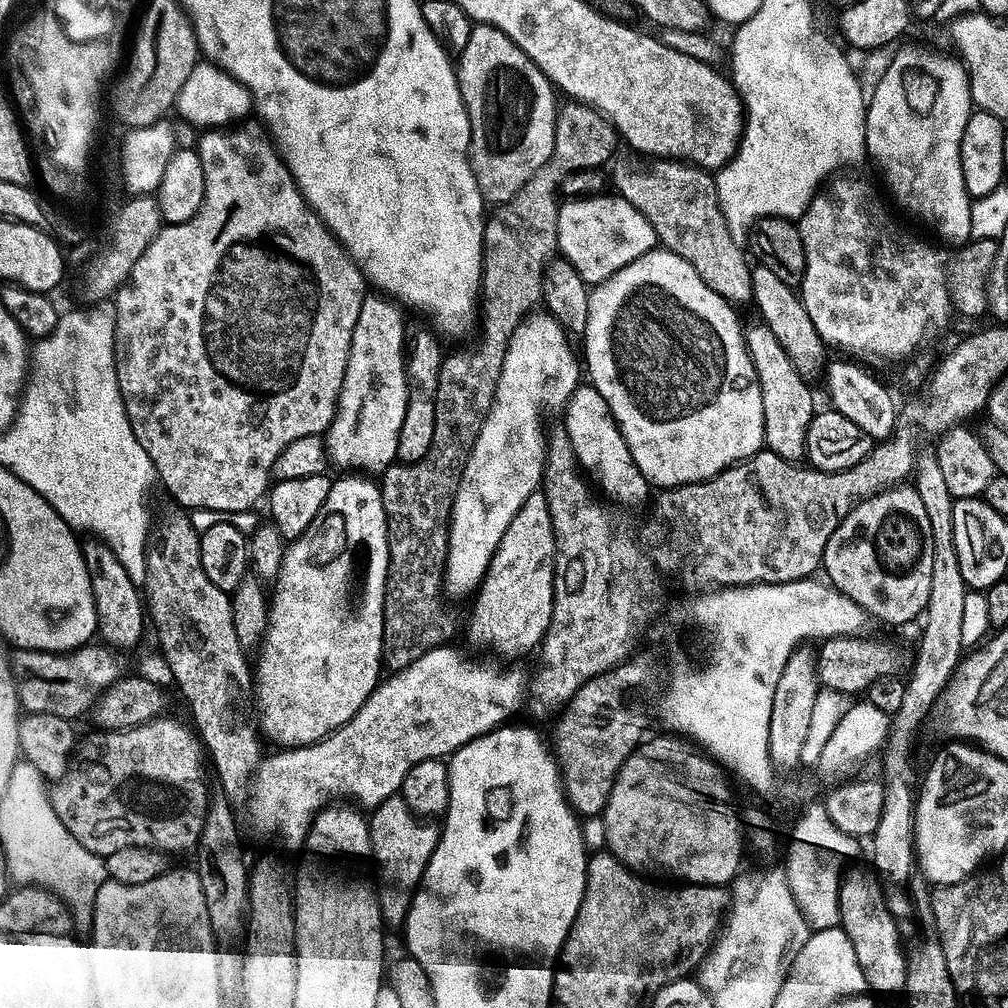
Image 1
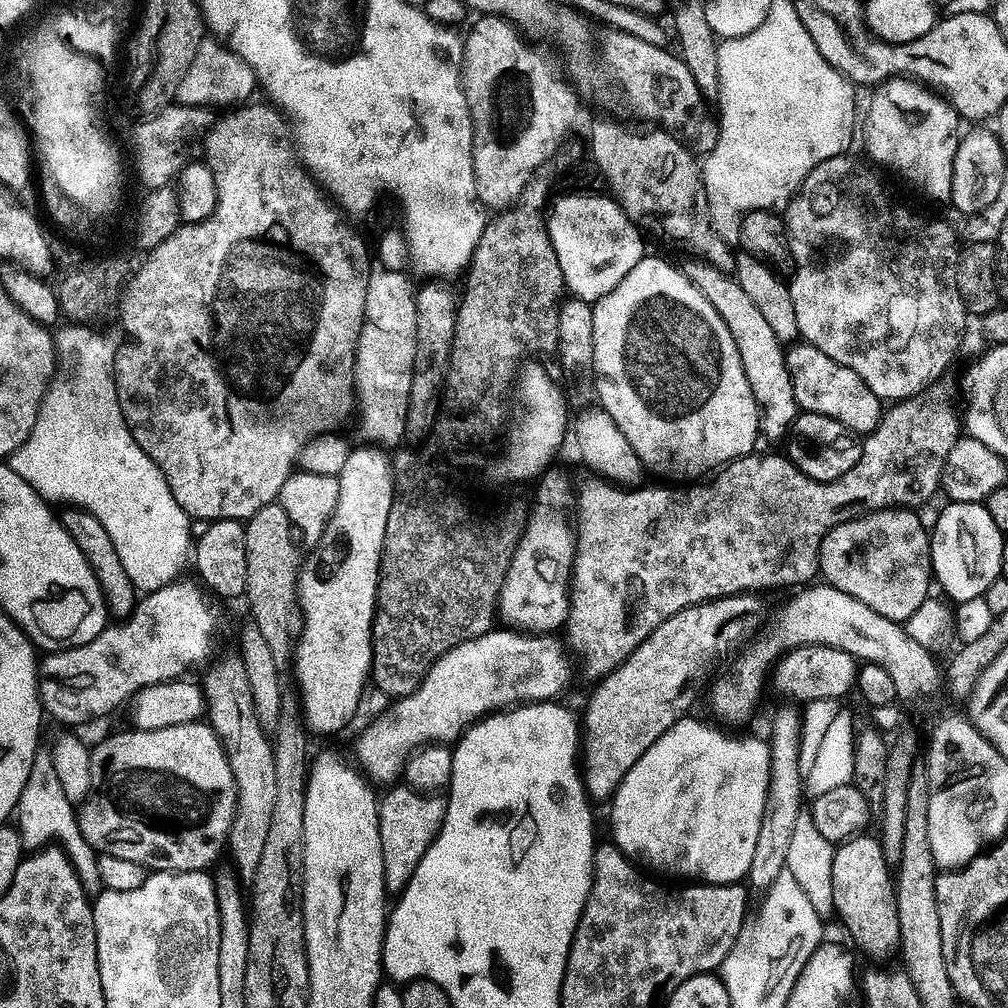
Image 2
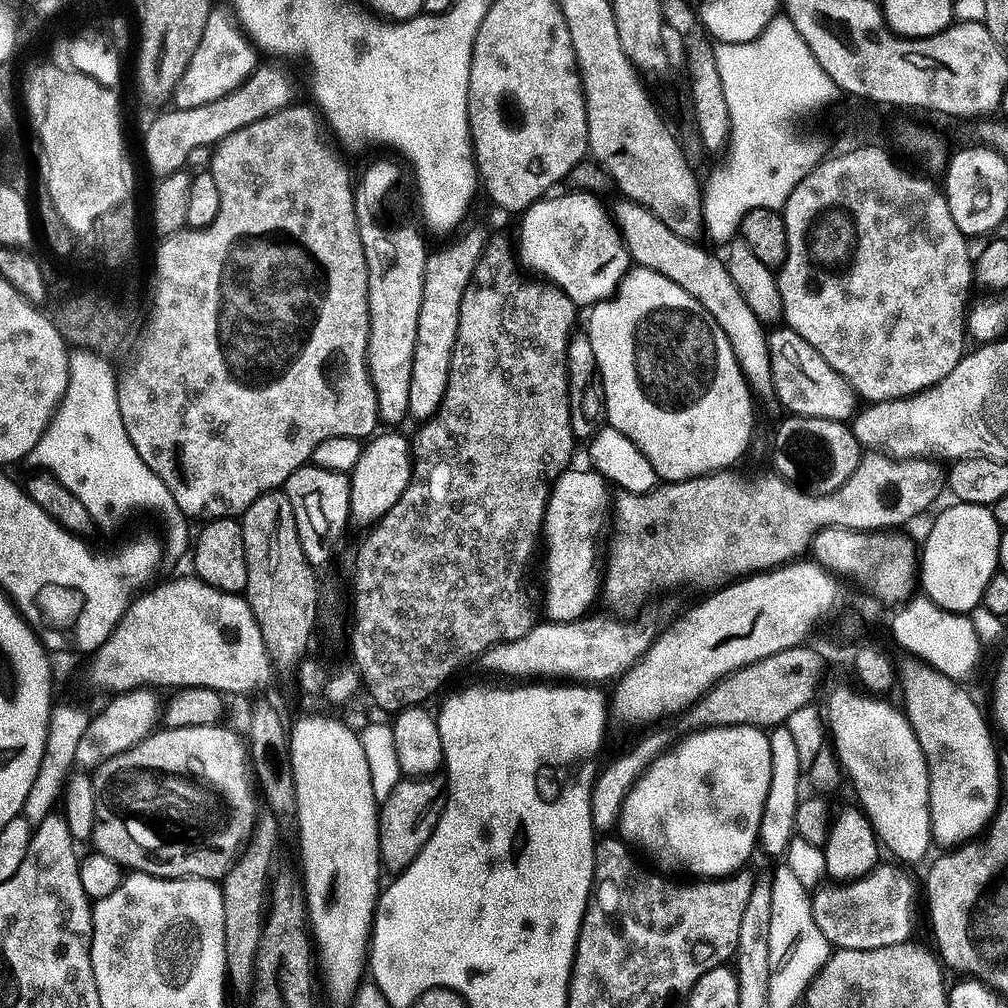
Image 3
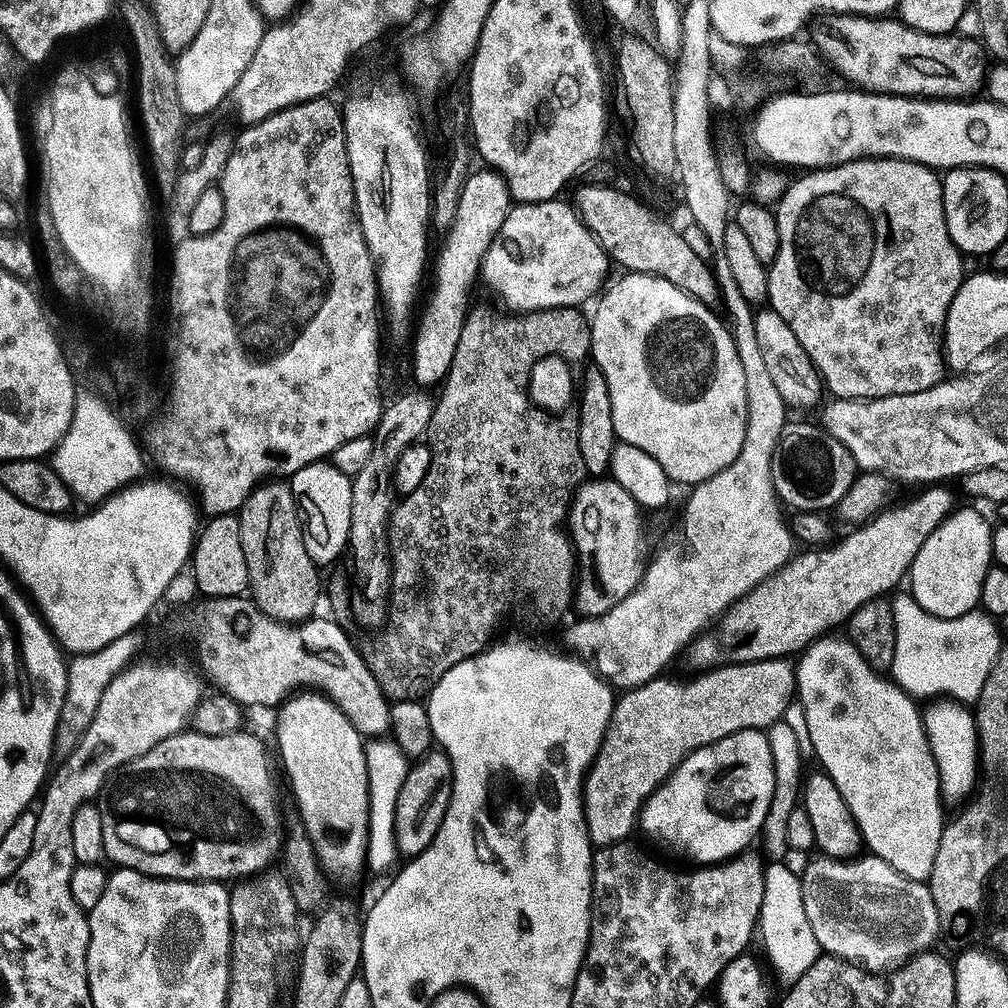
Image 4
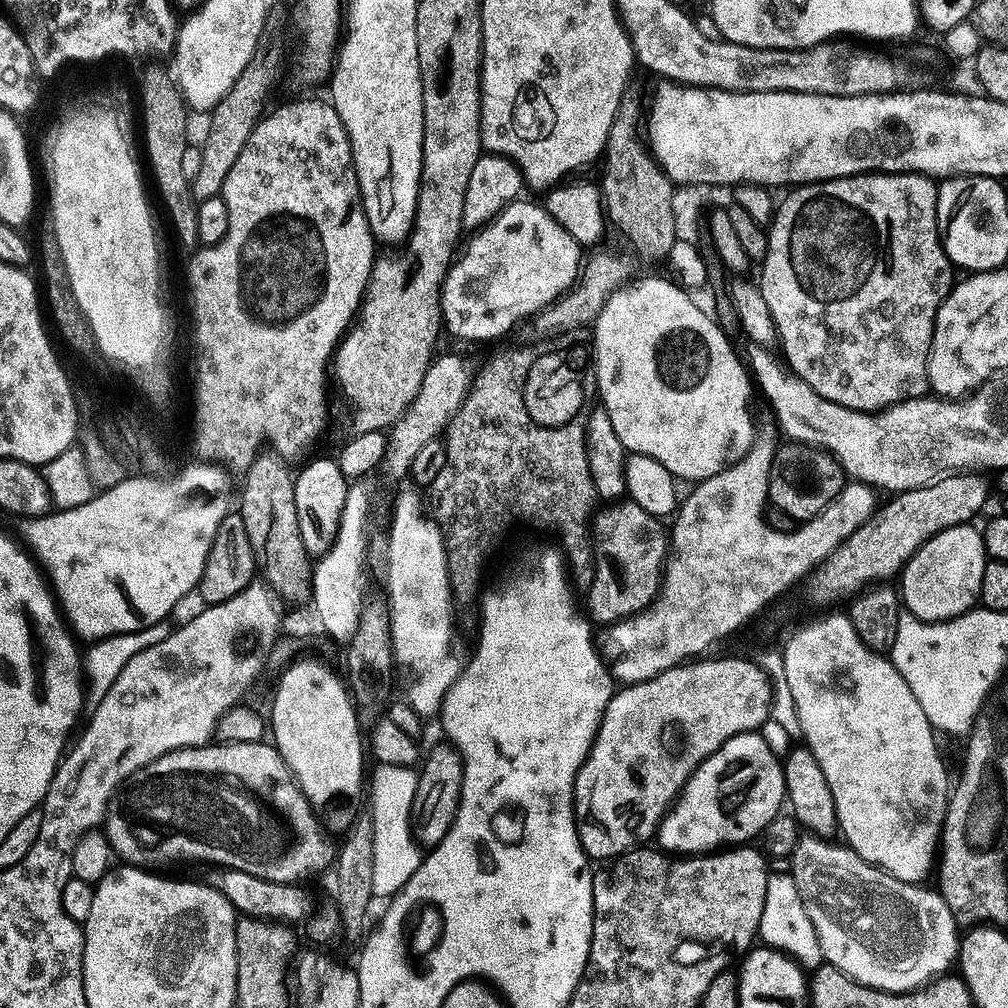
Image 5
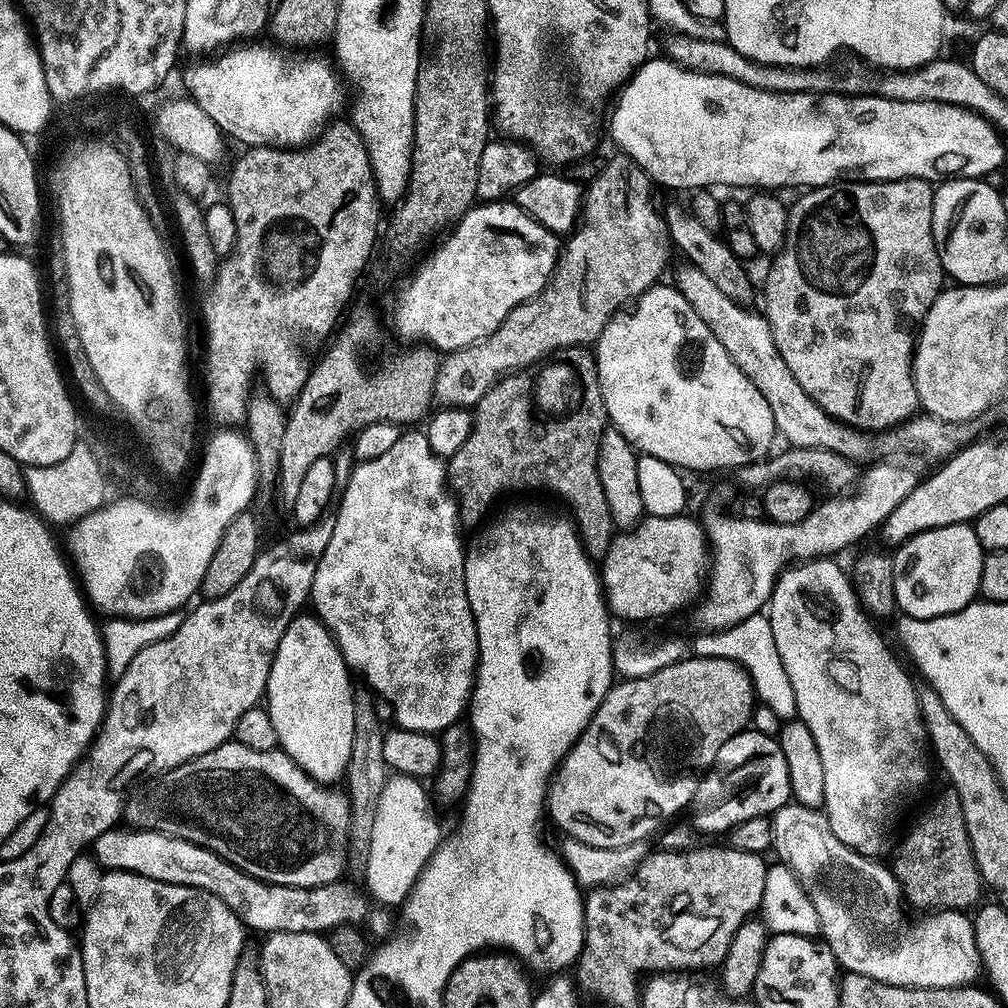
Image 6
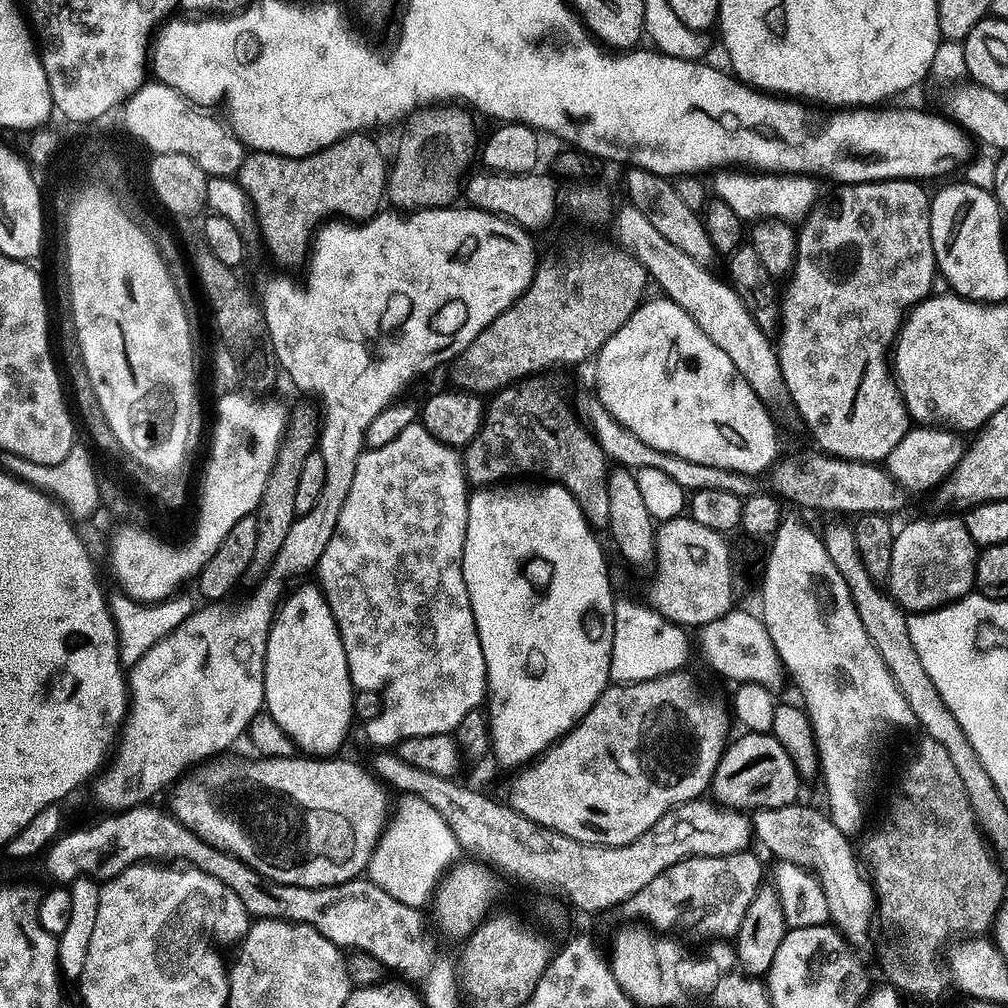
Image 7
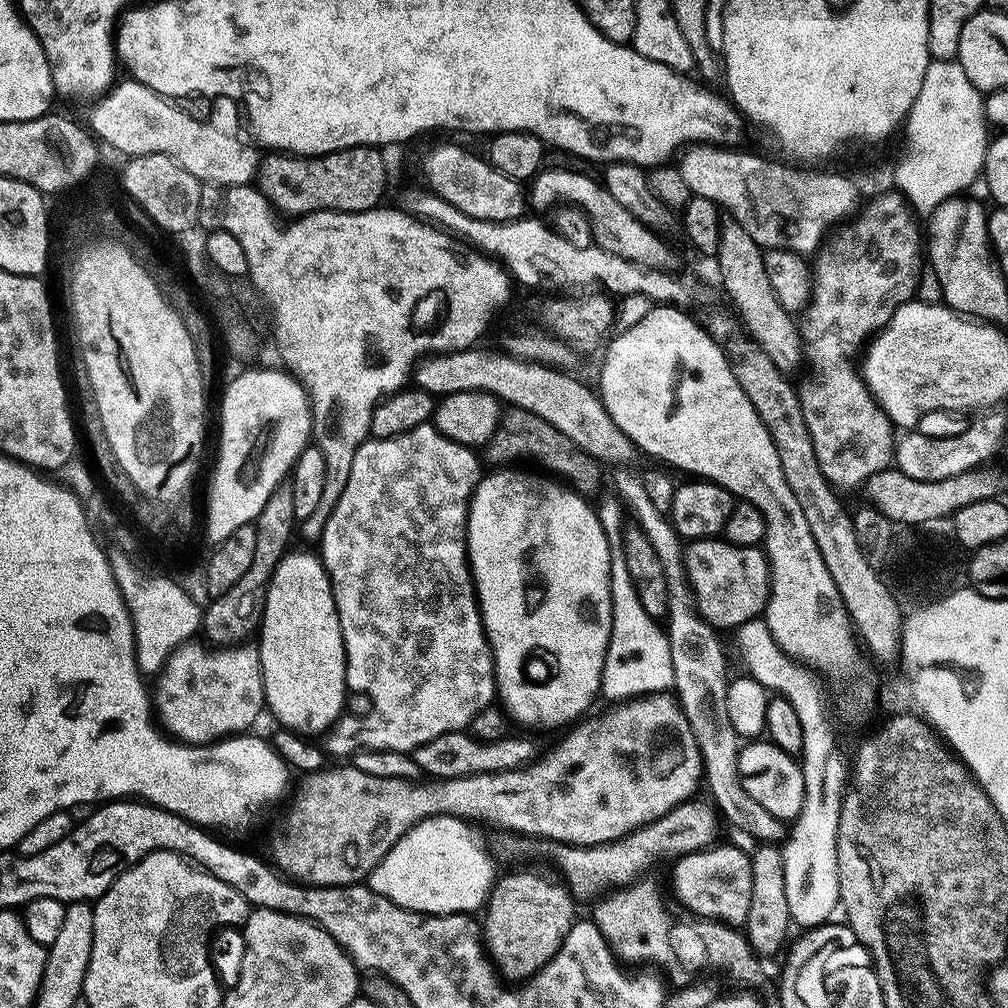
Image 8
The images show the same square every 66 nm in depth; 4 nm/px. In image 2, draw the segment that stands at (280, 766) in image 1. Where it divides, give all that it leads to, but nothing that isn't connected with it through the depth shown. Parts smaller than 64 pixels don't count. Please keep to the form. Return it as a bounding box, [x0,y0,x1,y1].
[356,630,572,786]

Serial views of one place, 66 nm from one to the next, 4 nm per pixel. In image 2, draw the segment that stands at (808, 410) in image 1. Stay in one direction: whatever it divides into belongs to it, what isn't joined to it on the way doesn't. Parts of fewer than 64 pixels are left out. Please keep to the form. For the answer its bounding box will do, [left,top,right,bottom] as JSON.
[683,260,800,443]

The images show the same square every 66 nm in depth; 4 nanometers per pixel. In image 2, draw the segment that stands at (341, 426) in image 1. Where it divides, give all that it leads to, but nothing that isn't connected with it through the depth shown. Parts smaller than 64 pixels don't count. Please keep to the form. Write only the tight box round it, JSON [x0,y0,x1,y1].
[356,232,418,448]

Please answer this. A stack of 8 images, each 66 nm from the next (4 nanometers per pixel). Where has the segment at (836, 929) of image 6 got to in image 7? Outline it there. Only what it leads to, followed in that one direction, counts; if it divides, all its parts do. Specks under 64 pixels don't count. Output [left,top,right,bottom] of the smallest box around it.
[752,804,860,881]

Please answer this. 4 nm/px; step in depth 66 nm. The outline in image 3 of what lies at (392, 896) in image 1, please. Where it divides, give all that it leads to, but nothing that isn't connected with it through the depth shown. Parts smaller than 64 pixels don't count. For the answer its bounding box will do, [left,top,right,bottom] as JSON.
[380,776,447,874]

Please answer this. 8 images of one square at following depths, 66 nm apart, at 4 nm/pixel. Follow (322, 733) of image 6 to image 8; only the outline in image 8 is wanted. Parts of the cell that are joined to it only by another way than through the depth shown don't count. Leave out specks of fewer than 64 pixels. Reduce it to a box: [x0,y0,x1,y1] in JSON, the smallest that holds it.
[258,550,350,738]

